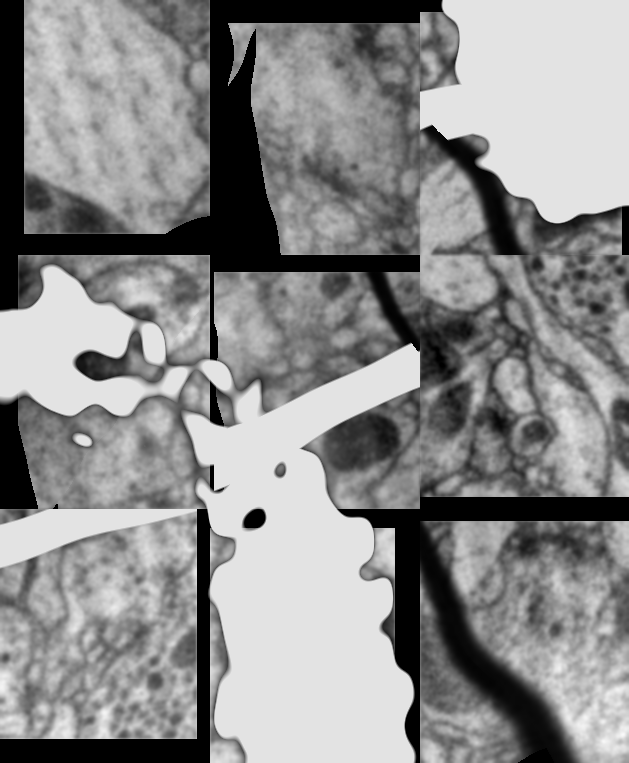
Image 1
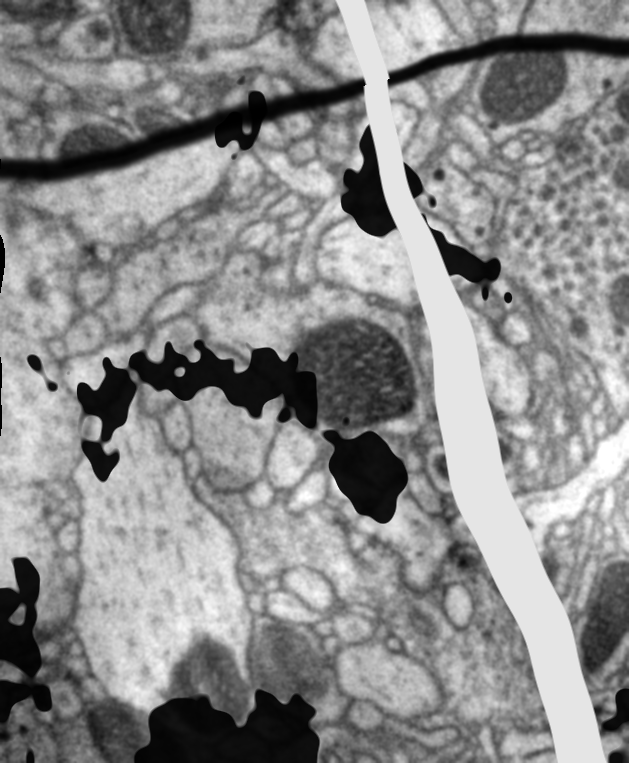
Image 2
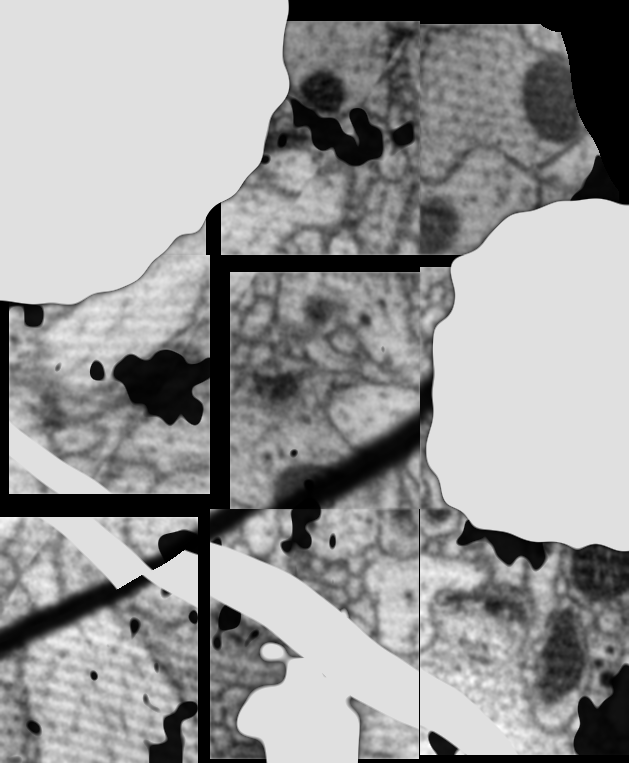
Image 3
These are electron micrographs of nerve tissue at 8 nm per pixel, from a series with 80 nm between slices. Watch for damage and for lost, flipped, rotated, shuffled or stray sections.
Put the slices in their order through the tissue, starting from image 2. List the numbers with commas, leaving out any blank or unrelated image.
2, 3, 1

